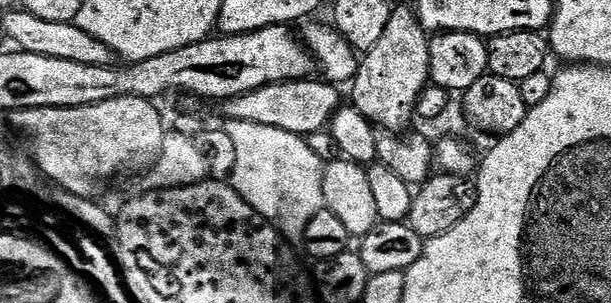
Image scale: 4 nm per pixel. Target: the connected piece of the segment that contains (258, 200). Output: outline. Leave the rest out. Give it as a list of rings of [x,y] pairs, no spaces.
[[[242,122],[233,136],[238,144],[238,159],[231,175],[232,185],[238,187],[286,239],[304,239],[307,224],[327,206],[326,163],[302,135],[279,126]]]

